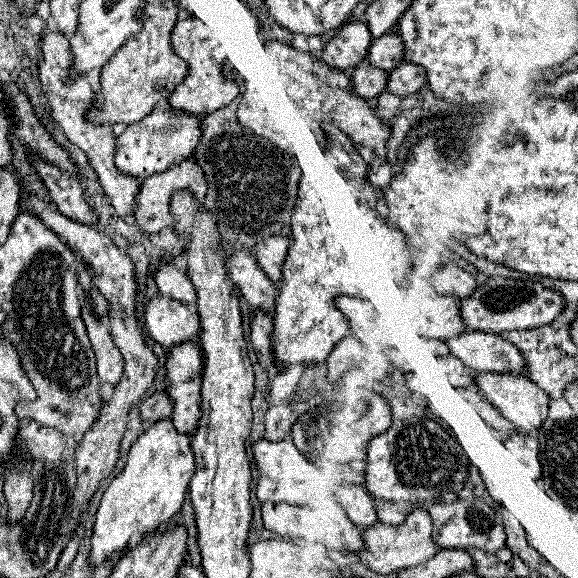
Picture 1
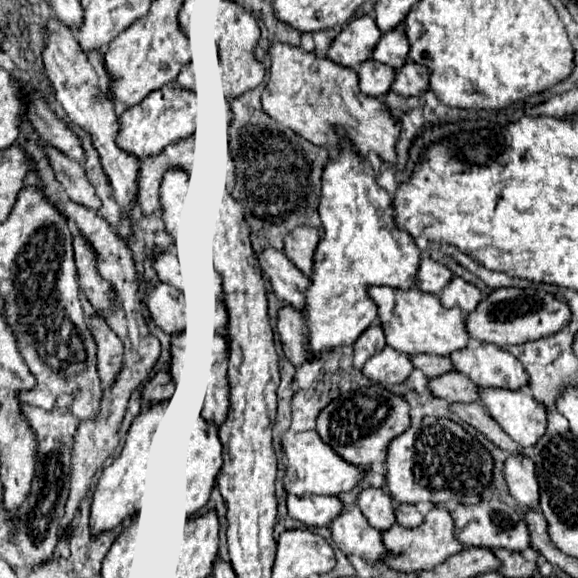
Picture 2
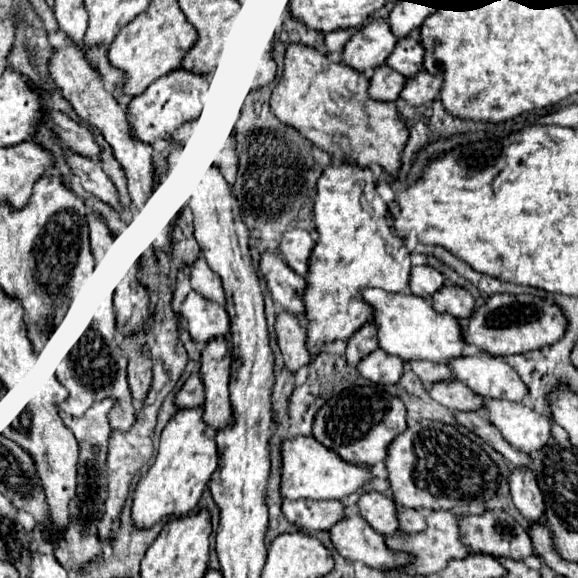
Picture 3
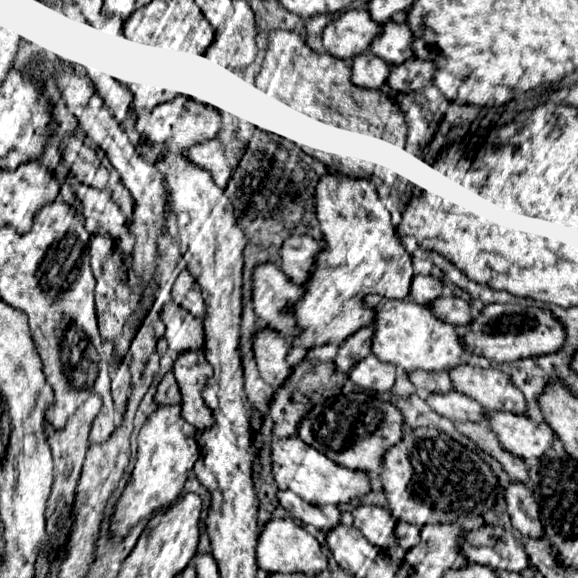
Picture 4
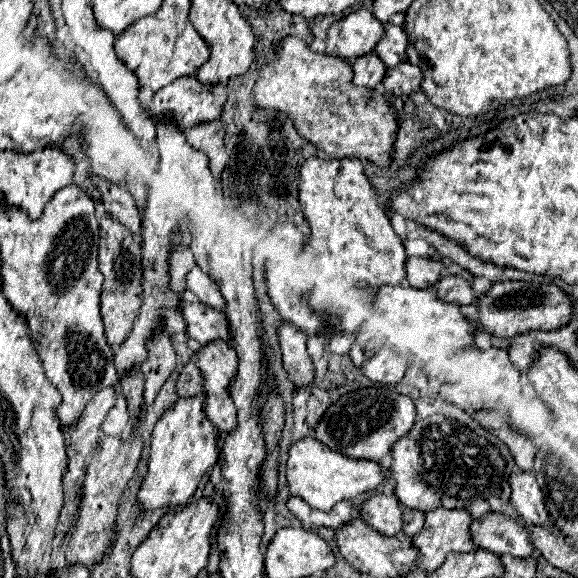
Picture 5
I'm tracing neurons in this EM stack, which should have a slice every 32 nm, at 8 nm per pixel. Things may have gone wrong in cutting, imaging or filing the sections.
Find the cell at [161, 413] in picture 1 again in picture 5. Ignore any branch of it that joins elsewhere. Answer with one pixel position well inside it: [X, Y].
[191, 383]

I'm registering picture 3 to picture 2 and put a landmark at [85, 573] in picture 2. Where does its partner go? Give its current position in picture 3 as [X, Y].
[125, 573]

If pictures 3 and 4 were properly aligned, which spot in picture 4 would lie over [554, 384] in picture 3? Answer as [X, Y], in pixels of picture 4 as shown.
[550, 393]

